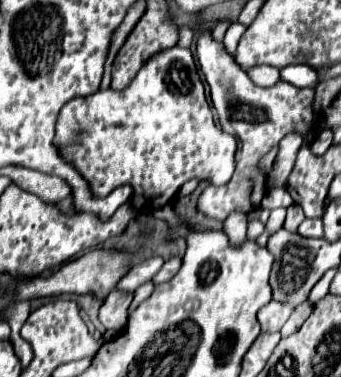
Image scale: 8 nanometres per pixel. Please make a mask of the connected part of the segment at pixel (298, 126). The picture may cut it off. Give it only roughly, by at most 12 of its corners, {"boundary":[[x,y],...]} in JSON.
{"boundary":[[198,39],[198,61],[236,171],[208,185],[198,211],[224,221],[260,207],[260,159],[320,123],[314,89],[254,85],[224,45]]}

